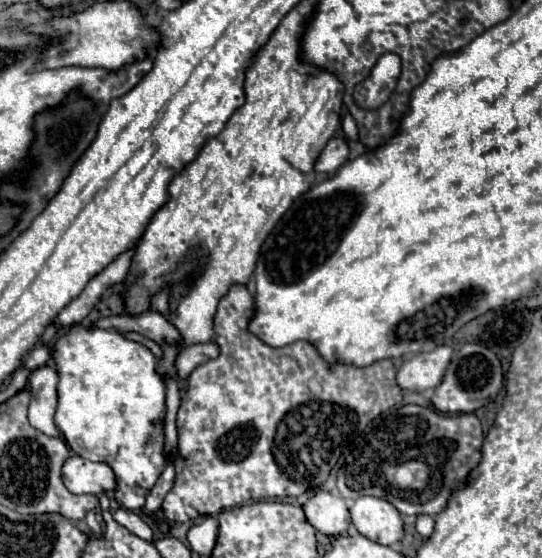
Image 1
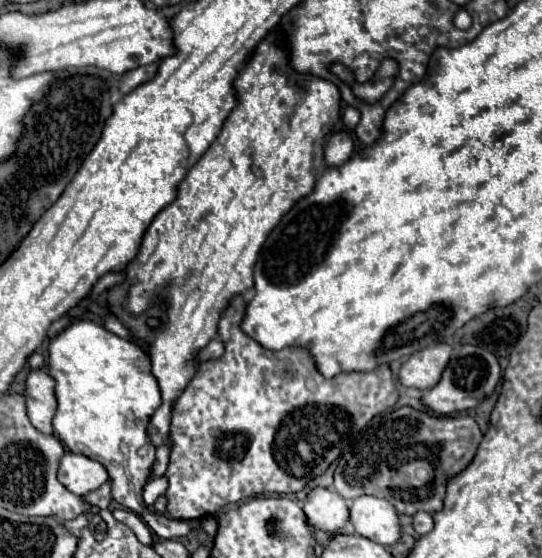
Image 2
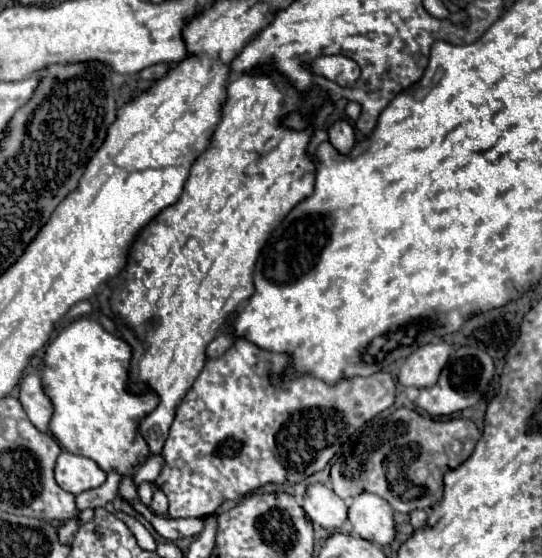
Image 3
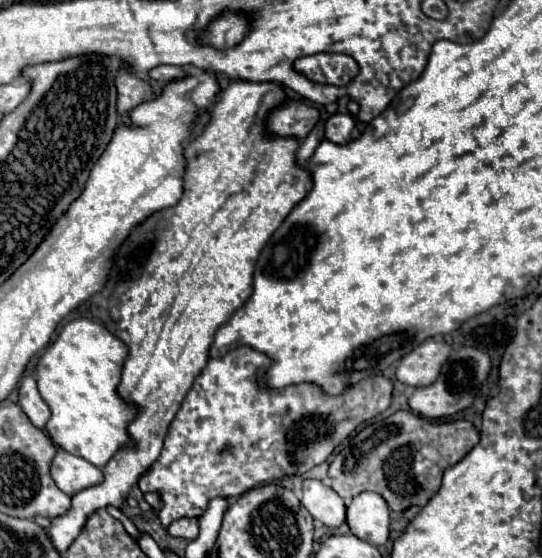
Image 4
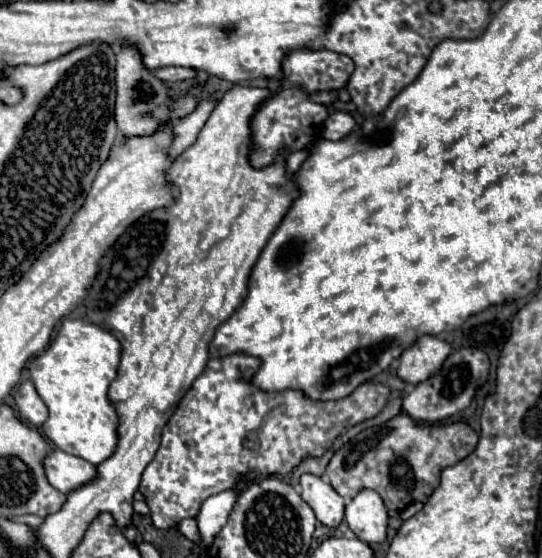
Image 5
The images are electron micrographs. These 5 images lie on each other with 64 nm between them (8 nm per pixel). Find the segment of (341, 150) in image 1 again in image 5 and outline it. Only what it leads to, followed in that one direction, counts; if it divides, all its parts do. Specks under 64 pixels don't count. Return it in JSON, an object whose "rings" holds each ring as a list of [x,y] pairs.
{"rings":[[[334,112],[328,116],[328,120],[322,124],[322,138],[326,140],[342,140],[352,128],[354,128],[354,118],[346,112]]]}

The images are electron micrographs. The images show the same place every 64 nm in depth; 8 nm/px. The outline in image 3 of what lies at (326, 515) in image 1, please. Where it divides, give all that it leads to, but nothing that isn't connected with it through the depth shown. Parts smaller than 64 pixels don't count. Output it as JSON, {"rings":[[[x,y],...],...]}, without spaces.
{"rings":[[[308,484],[302,502],[304,512],[312,522],[336,530],[346,522],[346,504],[342,498],[336,498],[332,490],[324,484]]]}

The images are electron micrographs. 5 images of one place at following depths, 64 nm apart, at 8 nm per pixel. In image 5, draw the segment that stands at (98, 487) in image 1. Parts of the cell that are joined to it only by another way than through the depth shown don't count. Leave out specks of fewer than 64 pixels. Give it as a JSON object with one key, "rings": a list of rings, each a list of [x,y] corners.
{"rings":[[[54,448],[44,458],[44,472],[46,472],[48,482],[64,494],[68,494],[76,486],[82,486],[82,484],[90,482],[92,478],[96,478],[96,466],[94,464],[86,462],[84,458],[66,454],[58,448]]]}

